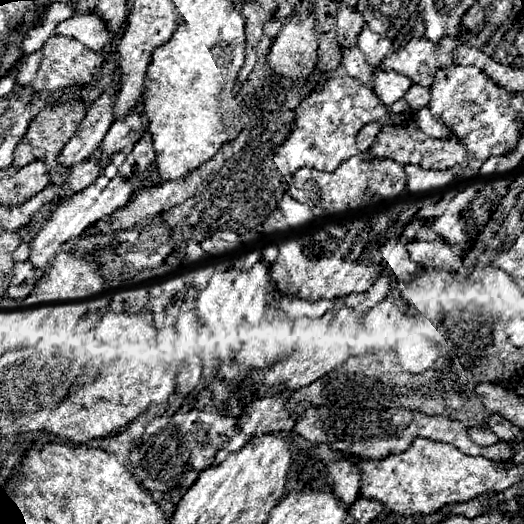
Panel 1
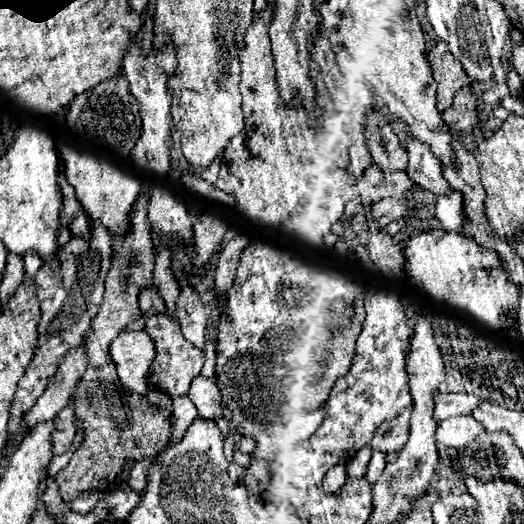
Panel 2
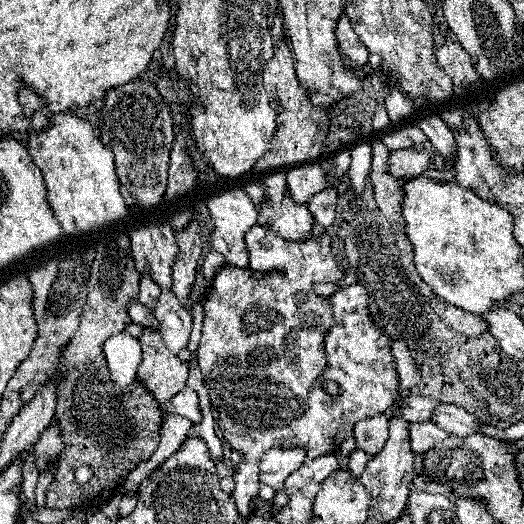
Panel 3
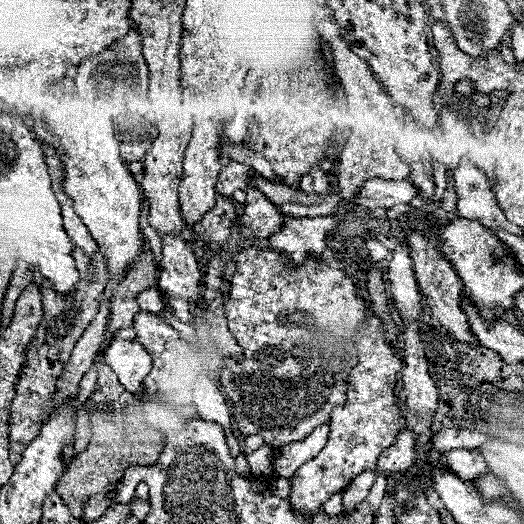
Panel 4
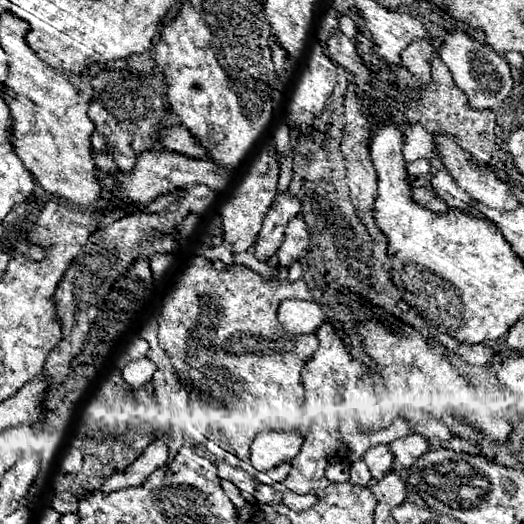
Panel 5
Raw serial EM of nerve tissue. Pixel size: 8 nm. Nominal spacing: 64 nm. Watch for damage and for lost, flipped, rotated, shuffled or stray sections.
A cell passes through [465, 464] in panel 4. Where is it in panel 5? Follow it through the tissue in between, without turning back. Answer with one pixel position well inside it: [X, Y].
[406, 453]

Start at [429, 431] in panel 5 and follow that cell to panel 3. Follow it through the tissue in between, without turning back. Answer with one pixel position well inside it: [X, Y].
[459, 422]

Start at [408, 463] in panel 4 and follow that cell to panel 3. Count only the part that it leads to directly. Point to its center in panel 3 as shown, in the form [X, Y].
[372, 435]

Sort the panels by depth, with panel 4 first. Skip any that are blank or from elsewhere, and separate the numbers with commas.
4, 2, 3, 1, 5

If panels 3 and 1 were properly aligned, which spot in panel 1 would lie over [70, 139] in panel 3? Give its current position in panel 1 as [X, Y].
[200, 515]

